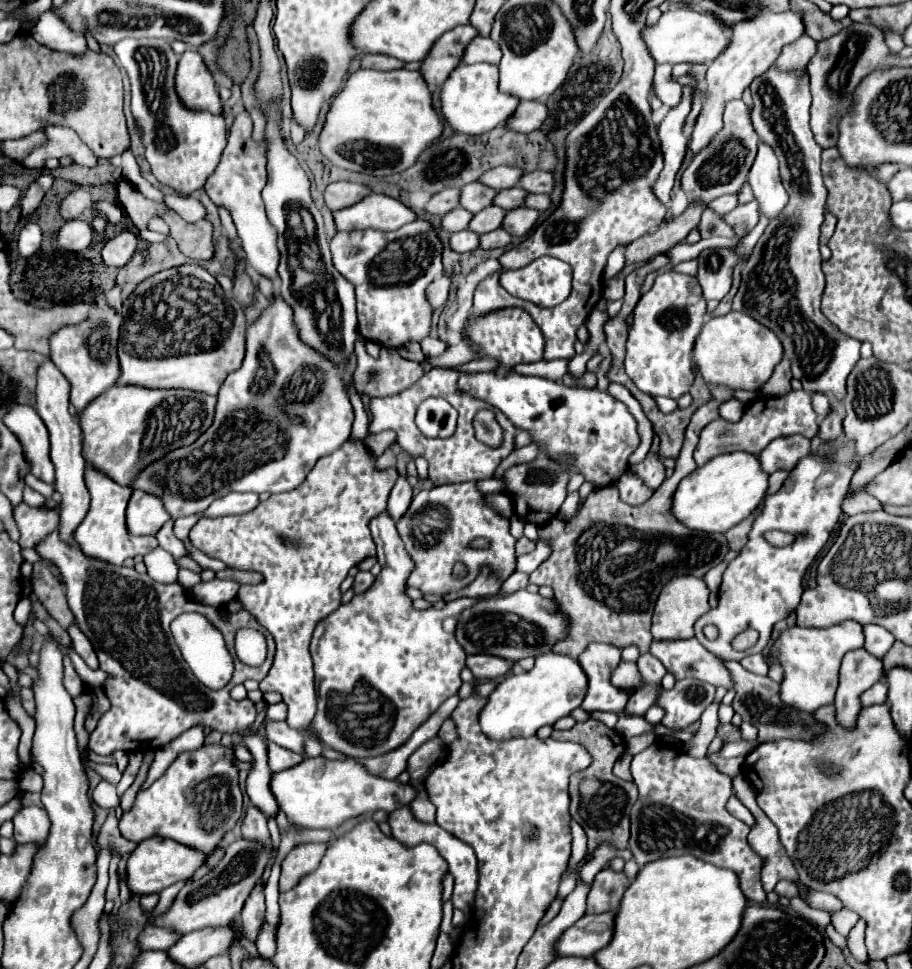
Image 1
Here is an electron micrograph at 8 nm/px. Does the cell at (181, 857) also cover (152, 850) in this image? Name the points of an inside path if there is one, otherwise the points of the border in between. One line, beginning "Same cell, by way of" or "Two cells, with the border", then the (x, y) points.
Same cell, by way of (167, 851)

